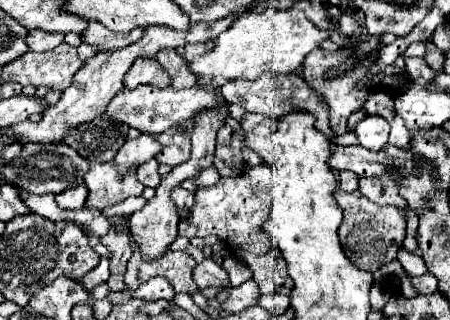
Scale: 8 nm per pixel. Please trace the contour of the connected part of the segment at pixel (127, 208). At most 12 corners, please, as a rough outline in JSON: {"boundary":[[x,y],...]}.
{"boundary":[[142,196],[126,198],[102,214],[132,216],[146,204]]}

